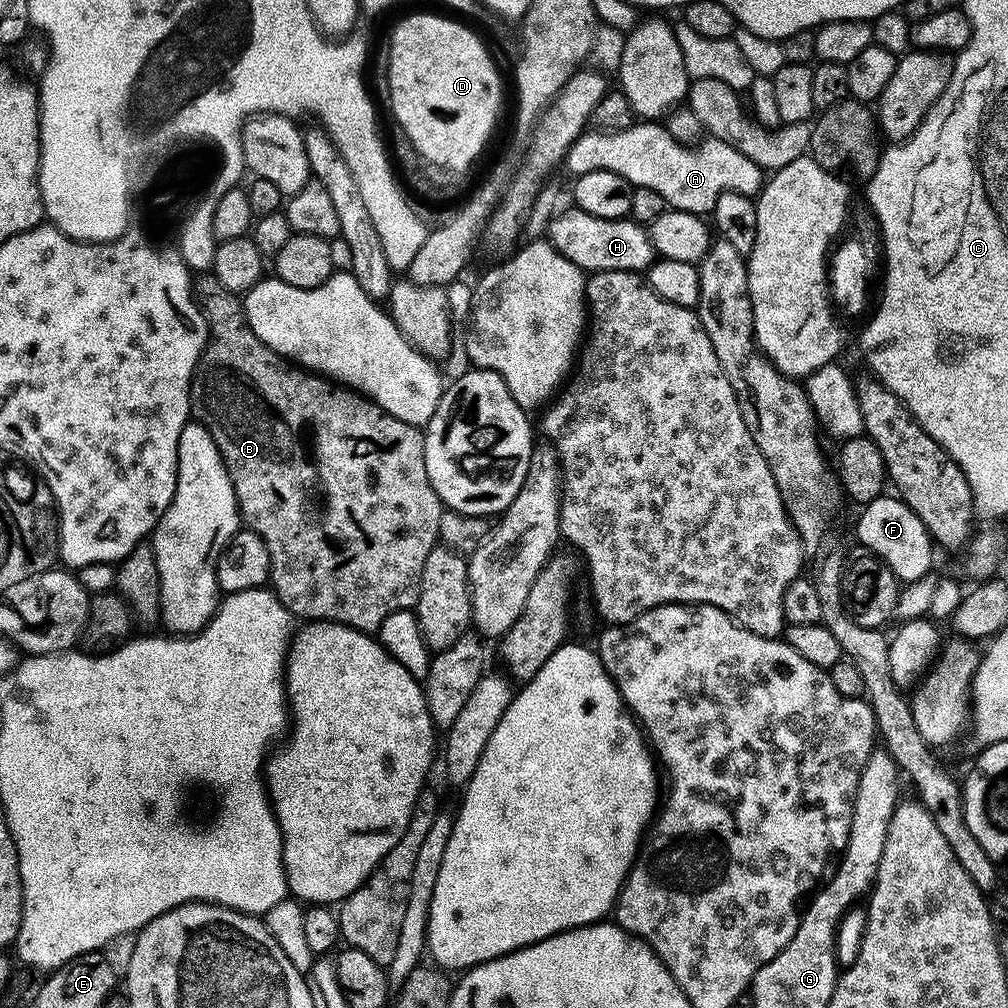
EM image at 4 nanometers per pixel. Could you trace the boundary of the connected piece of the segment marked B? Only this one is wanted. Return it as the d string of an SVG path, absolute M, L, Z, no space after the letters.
M215 291L202 300L208 321L208 341L204 343L204 353L200 355L196 375L192 378L190 412L214 438L222 454L240 507L241 521L247 531L257 532L262 542L266 542L266 550L270 554L271 591L276 593L285 610L291 612L293 617L300 619L301 616L301 621L329 620L356 628L359 632L379 633L382 622L386 622L389 614L415 609L420 593L422 566L426 566L426 554L437 547L440 538L438 522L446 509L440 503L434 486L430 486L430 478L426 474L424 433L417 425L394 418L394 414L382 410L359 392L307 371L270 350L270 346L263 344L248 328L241 297L234 292Z

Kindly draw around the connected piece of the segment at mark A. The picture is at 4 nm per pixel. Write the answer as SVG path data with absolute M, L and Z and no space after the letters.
M636 122L626 130L616 132L586 130L573 142L564 166L574 176L593 170L610 170L626 178L633 187L657 191L673 211L699 216L711 215L721 192L736 192L754 198L766 182L762 168L722 139L707 135L691 150L678 143L667 127L658 122Z

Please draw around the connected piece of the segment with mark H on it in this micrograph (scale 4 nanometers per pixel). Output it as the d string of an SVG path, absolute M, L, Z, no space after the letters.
M568 206L565 212L560 212L553 220L551 217L547 221L546 238L556 247L558 254L562 254L562 258L570 258L574 266L583 268L588 274L606 270L640 274L651 268L657 259L645 225L637 224L631 218L594 218L594 214L586 214L586 210L575 206Z

